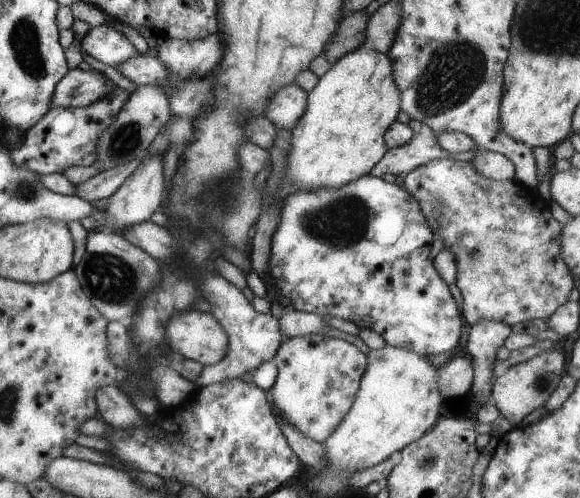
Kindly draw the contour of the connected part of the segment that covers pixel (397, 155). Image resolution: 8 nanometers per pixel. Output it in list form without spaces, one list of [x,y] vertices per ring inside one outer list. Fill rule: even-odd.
[[[425,127],[414,134],[414,137],[408,143],[394,148],[387,148],[382,158],[374,165],[368,175],[380,178],[388,173],[401,179],[412,169],[422,166],[428,161],[448,157],[449,154],[436,143],[434,133]]]

